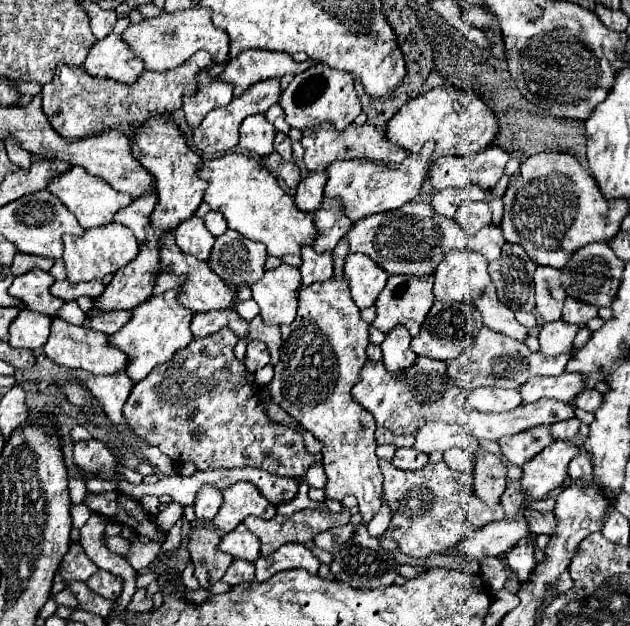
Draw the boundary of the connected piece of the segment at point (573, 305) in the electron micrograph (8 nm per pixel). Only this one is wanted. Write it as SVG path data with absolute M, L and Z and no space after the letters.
M566 299L566 305L562 309L562 321L568 325L582 325L588 323L592 317L598 315L598 309L586 303L580 303L578 299Z

